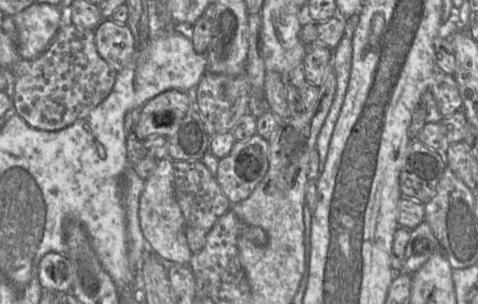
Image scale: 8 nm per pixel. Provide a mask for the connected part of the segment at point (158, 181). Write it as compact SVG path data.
M160 159L152 175L145 181L139 201L139 219L149 250L160 260L189 265L193 253L186 238L185 219L175 196L173 160Z

